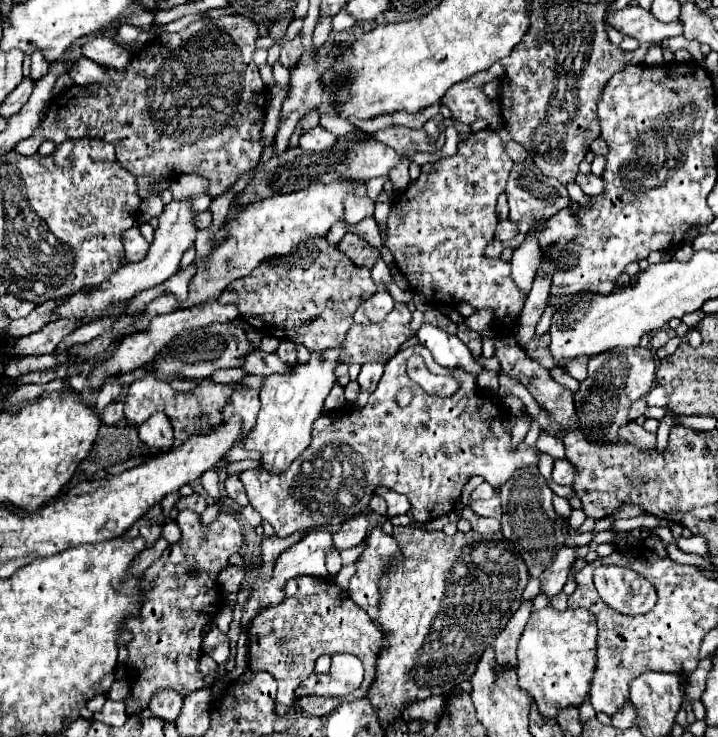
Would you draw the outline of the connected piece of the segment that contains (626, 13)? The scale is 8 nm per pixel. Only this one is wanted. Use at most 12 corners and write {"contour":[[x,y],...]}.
{"contour":[[626,6],[608,24],[638,42],[680,36],[682,20],[660,22],[650,10]]}

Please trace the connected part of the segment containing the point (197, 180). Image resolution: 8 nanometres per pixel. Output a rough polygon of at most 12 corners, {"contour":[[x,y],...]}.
{"contour":[[182,174],[170,184],[172,194],[208,192],[210,180]]}

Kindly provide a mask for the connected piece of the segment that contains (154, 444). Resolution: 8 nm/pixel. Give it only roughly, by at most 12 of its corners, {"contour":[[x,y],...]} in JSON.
{"contour":[[162,412],[138,426],[150,448],[174,446],[172,424]]}

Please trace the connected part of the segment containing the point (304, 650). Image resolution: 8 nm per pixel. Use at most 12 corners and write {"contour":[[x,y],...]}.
{"contour":[[334,582],[298,592],[248,624],[248,666],[278,680],[274,712],[322,654],[350,652],[374,682],[382,632]]}

